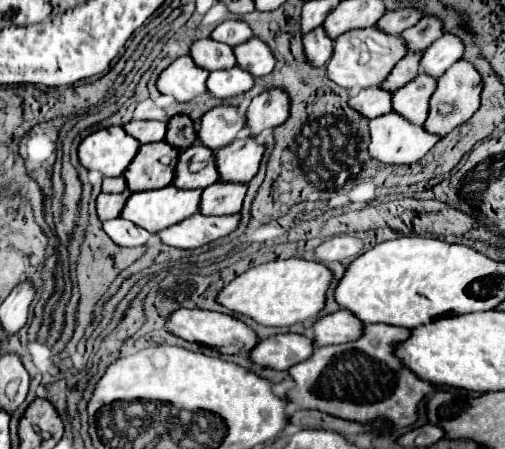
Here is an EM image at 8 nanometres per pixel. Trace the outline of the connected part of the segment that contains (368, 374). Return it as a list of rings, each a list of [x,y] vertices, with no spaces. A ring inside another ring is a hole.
[[[366,324],[360,340],[338,346],[318,346],[310,360],[290,368],[296,386],[288,394],[288,400],[302,408],[320,410],[344,420],[370,422],[374,418],[386,418],[394,428],[416,424],[418,404],[434,392],[434,384],[414,376],[414,372],[396,358],[396,344],[402,344],[408,336],[408,328]]]

